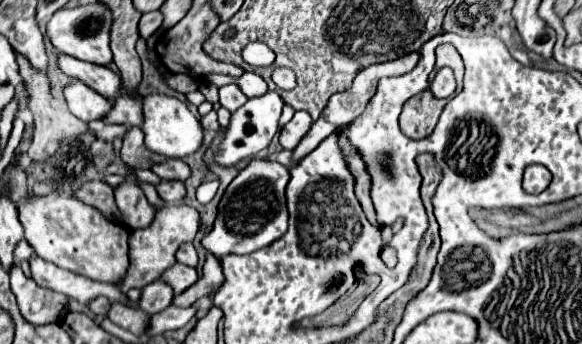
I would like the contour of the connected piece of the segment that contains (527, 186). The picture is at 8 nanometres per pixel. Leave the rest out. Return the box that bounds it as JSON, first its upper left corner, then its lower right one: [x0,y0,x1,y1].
[522,164,550,194]

